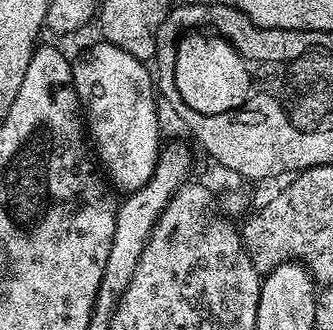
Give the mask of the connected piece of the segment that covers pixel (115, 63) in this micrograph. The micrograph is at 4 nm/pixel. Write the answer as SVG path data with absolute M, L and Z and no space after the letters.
M103 41L86 48L72 63L74 89L86 116L86 131L95 158L107 182L113 188L121 187L124 193L138 190L150 179L162 146L156 116L158 87L153 72L144 67L145 60L130 57L126 49Z

